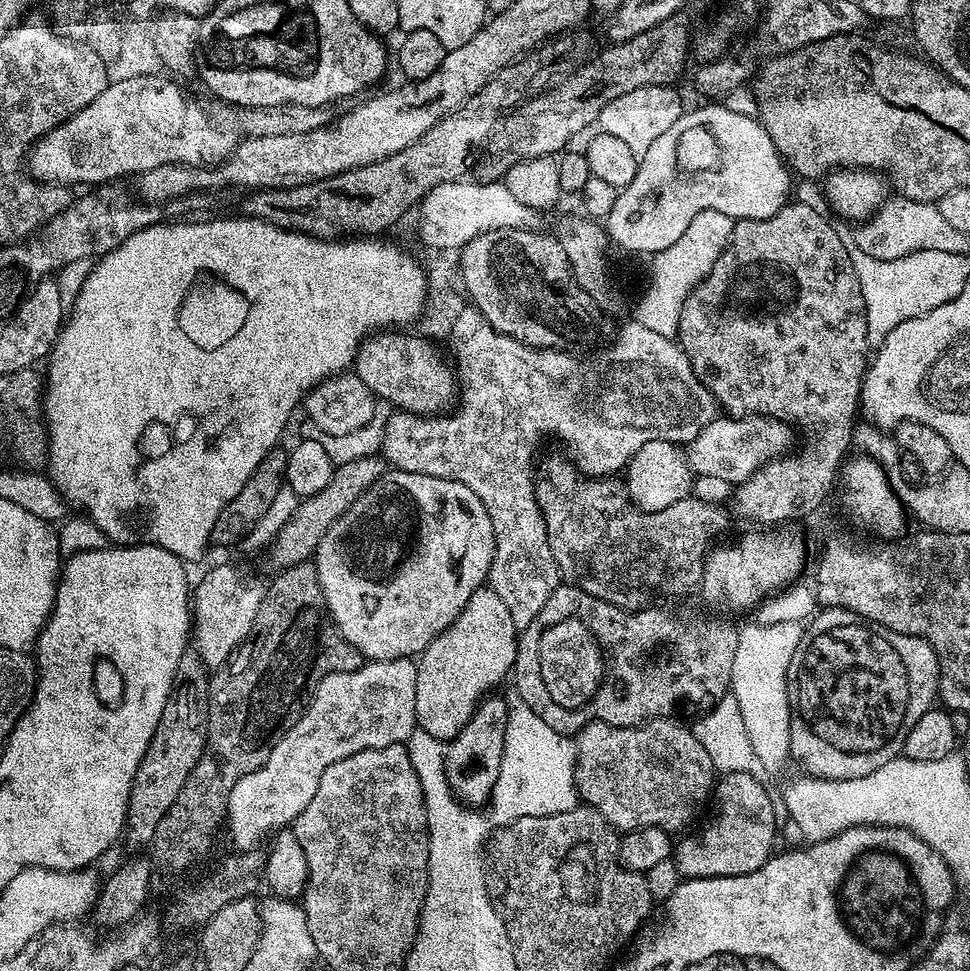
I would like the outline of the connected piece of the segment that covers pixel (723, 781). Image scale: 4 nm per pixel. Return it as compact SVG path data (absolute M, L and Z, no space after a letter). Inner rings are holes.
M729 772L715 781L710 797L712 817L693 836L685 835L685 840L675 845L674 861L681 877L701 880L745 876L757 872L773 855L776 812L767 790L754 777L752 772Z

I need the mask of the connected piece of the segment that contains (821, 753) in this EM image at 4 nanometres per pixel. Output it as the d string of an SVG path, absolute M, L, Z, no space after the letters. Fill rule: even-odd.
M824 608L813 618L807 621L802 642L794 650L794 658L790 658L790 670L788 671L788 701L792 707L792 721L790 722L790 738L792 739L793 761L801 764L803 771L809 776L821 776L827 780L845 780L846 778L862 778L862 774L874 774L878 766L886 766L886 762L895 760L901 755L906 742L906 734L933 707L938 696L940 686L940 663L934 654L934 650L922 638L898 634L881 624L875 624L869 620L863 620L858 614L854 614L845 608Z

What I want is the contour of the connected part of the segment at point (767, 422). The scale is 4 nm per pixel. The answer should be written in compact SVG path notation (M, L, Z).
M725 415L698 434L686 446L688 465L692 467L697 477L709 476L712 480L721 480L724 484L739 486L744 484L764 464L791 453L793 425L785 420L775 420L769 416L742 416Z

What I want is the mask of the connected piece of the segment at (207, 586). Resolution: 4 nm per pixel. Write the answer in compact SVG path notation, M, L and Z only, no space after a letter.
M220 564L217 568L212 568L208 573L205 574L204 577L201 578L200 581L195 581L194 584L194 648L195 651L199 652L200 657L202 658L202 662L204 663L204 667L209 670L219 670L224 667L225 664L228 663L229 660L232 659L237 648L243 644L244 639L248 637L250 634L250 630L254 626L254 618L258 618L258 610L262 606L262 602L264 601L266 595L266 584L263 584L262 581L259 580L256 576L248 576L248 572L244 568L235 568L232 564Z

